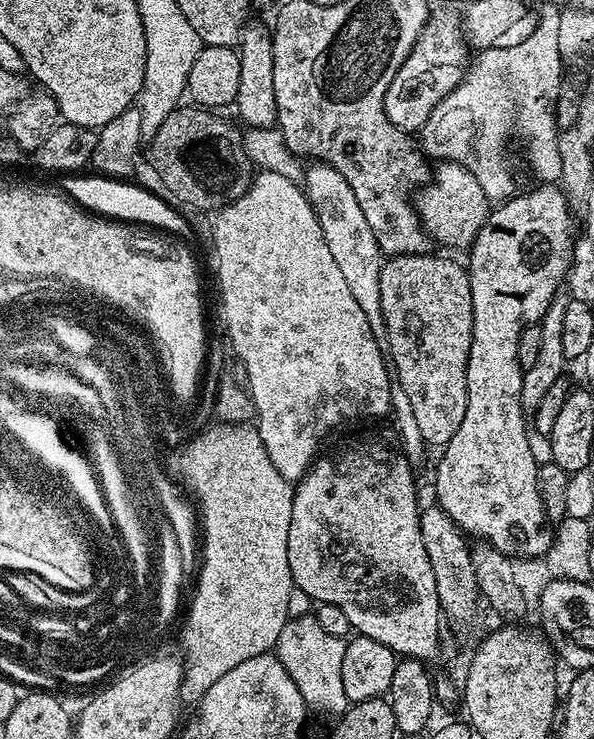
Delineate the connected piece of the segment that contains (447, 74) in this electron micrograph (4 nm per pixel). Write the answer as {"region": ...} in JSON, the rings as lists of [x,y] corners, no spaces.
{"region":[[[444,8],[437,12],[435,9],[418,34],[406,62],[402,62],[398,74],[394,74],[386,90],[386,118],[390,118],[390,122],[394,122],[394,126],[404,132],[419,133],[426,118],[430,118],[430,110],[434,110],[434,106],[438,106],[438,102],[442,102],[442,98],[446,98],[446,94],[450,94],[459,85],[469,63],[470,48],[465,41],[461,17]]]}

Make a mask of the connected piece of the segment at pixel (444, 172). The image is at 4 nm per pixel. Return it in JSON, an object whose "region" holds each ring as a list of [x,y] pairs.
{"region":[[[440,162],[435,165],[427,184],[415,193],[414,203],[420,222],[433,239],[448,248],[471,249],[478,230],[486,222],[490,201],[469,170],[462,165]]]}

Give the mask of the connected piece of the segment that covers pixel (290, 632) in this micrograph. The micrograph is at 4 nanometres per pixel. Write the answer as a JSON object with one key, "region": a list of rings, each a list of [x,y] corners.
{"region":[[[293,615],[286,622],[286,626],[282,626],[282,634],[278,634],[274,655],[280,659],[282,666],[286,666],[290,678],[294,678],[298,690],[304,696],[305,705],[314,704],[326,712],[336,712],[335,714],[342,714],[349,708],[350,701],[346,698],[346,690],[342,690],[342,658],[346,655],[345,637],[327,632],[312,616]]]}

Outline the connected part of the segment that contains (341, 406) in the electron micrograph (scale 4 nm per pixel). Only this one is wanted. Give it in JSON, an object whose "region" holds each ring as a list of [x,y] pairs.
{"region":[[[257,171],[252,178],[252,185],[246,189],[237,200],[224,205],[215,213],[216,225],[212,228],[212,260],[216,263],[216,280],[220,283],[220,300],[218,307],[227,312],[227,325],[229,326],[229,342],[235,349],[241,348],[236,358],[242,369],[247,385],[247,395],[250,397],[251,407],[256,407],[256,420],[262,442],[266,446],[266,452],[270,454],[270,460],[280,474],[289,482],[299,482],[308,473],[314,461],[317,459],[316,451],[320,443],[335,430],[339,424],[347,420],[360,420],[363,416],[384,416],[392,412],[391,390],[394,385],[390,375],[390,364],[386,359],[385,349],[380,348],[370,332],[370,325],[366,315],[358,306],[357,299],[350,294],[334,257],[323,236],[322,226],[316,217],[315,207],[305,196],[305,190],[299,183],[283,177],[280,173]]]}

